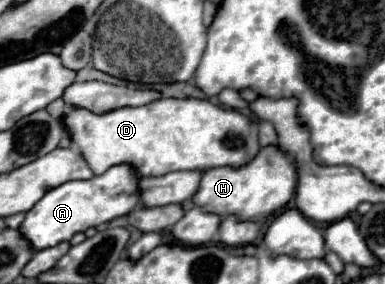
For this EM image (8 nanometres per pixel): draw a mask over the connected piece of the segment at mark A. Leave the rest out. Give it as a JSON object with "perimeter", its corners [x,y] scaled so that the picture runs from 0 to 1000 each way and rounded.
{"perimeter":[[[306,577],[234,634],[171,641],[140,669],[125,669],[114,697],[99,704],[83,739],[68,746],[68,775],[52,810],[94,880],[177,852],[197,817],[223,817],[223,803],[234,796],[260,796],[358,732],[369,711],[364,634],[369,627],[348,585]]]}

